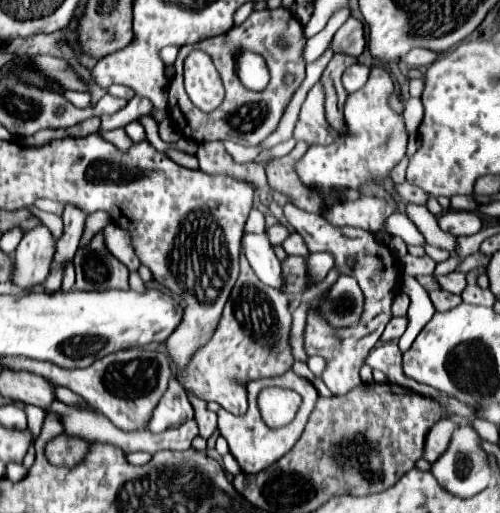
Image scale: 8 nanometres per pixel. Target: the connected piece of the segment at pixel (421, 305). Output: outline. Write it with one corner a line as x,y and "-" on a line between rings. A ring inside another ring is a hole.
405,275
401,291
407,293
409,299
411,299
411,305
409,305
409,311
407,311
409,325
407,325
407,331
399,339
401,351
407,351
411,347
411,343
415,341
415,337
419,335
419,331
427,325
427,321
431,321
431,317
435,313
435,307
429,299
429,293
417,283
415,277

